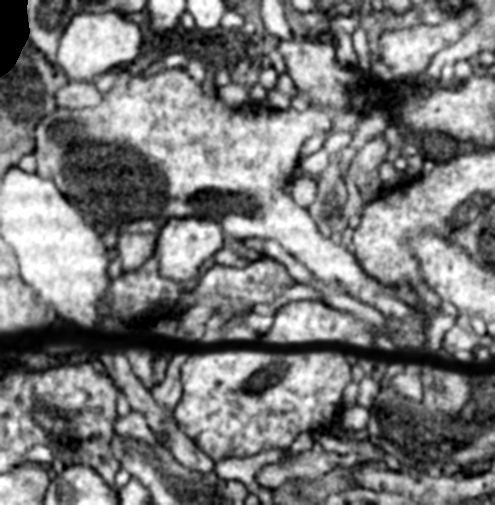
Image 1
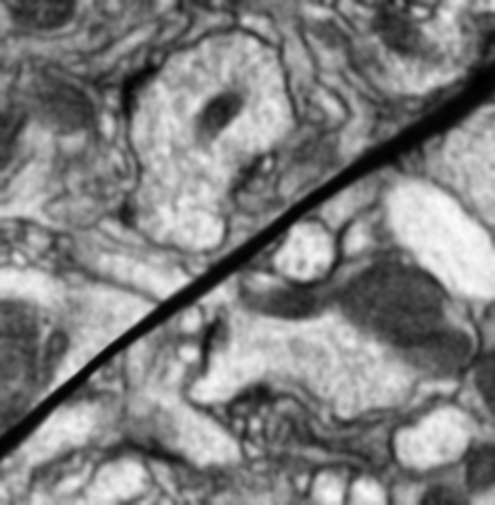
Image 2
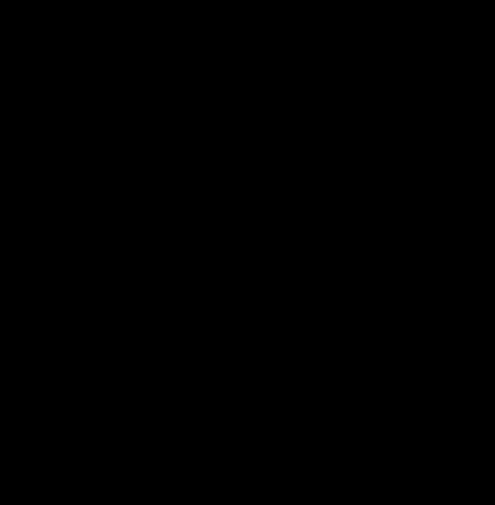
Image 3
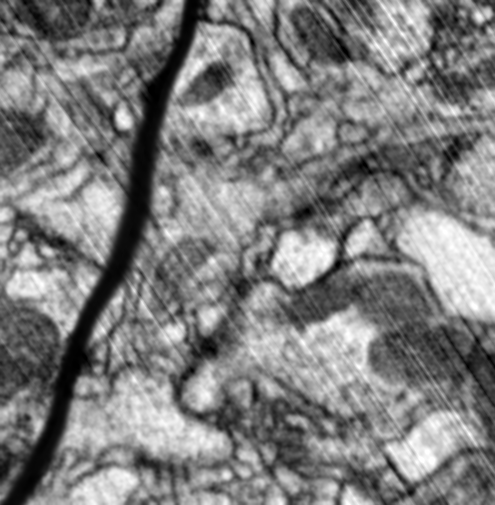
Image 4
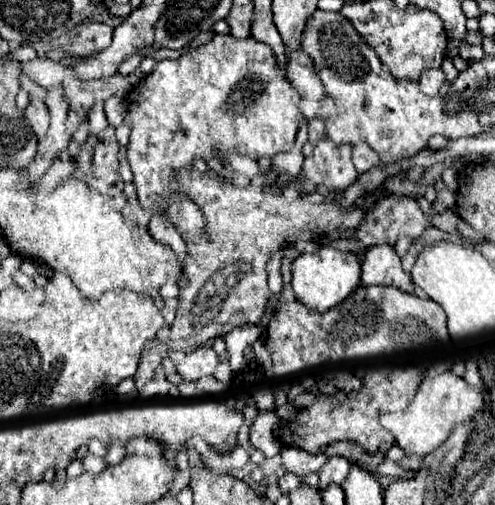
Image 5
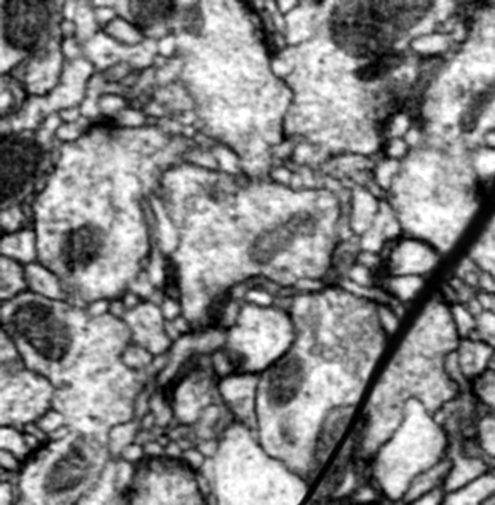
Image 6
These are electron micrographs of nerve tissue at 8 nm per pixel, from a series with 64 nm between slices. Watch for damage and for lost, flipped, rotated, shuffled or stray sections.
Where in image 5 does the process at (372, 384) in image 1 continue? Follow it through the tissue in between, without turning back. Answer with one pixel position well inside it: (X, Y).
(98, 121)

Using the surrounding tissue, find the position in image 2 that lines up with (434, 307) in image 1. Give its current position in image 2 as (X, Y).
(67, 267)

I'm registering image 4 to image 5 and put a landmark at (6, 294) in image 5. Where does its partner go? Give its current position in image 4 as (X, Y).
(20, 273)

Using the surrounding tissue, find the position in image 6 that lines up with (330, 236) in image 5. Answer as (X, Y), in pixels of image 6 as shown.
(214, 335)

